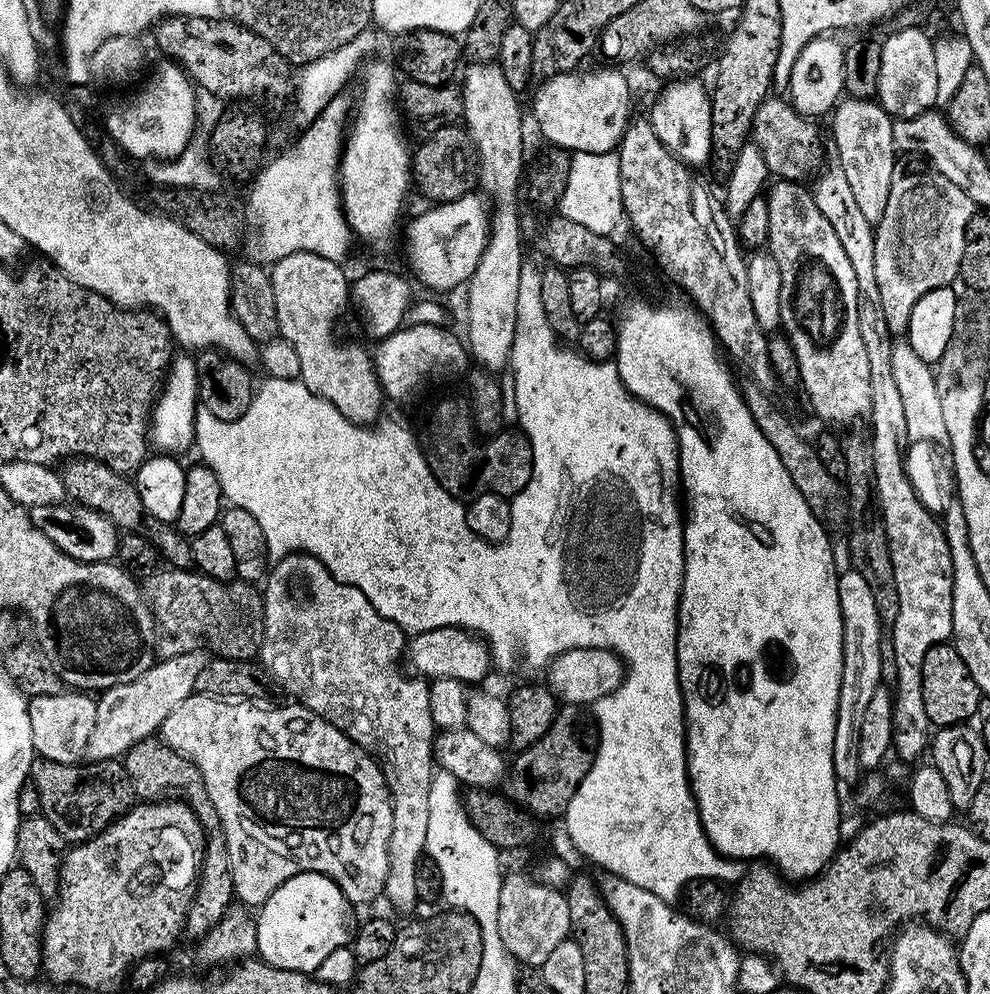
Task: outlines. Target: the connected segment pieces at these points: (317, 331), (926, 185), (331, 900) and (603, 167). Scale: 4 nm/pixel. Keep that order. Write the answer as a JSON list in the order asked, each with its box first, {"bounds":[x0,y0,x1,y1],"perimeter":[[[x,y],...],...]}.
[{"bounds":[270,252,386,426],"perimeter":[[[300,252],[290,254],[271,265],[270,275],[274,286],[274,310],[278,310],[279,339],[285,340],[298,354],[301,367],[300,381],[310,394],[330,402],[350,422],[372,426],[381,419],[380,403],[385,403],[386,397],[376,376],[374,360],[356,344],[343,344],[336,340],[332,331],[336,328],[336,319],[344,312],[344,307],[350,304],[350,280],[344,277],[343,267],[328,258],[318,254]]]},{"bounds":[874,170,974,334],"perimeter":[[[935,170],[927,171],[912,172],[909,176],[898,174],[892,179],[886,210],[882,210],[882,218],[874,225],[874,278],[878,278],[878,294],[882,298],[886,326],[894,334],[907,333],[910,314],[922,294],[930,294],[930,290],[947,288],[957,283],[966,226],[974,211],[972,199],[958,186],[954,186],[950,178]]]},{"bounds":[255,872,350,973],"perimeter":[[[312,872],[294,874],[258,908],[260,916],[255,917],[255,922],[259,959],[282,970],[315,973],[332,951],[349,943],[348,911],[350,905],[344,891],[330,877]]]},{"bounds":[558,152,623,236],"perimeter":[[[577,152],[573,155],[571,172],[563,198],[558,205],[559,213],[578,222],[588,230],[603,236],[611,235],[623,217],[621,202],[620,158],[617,153]]]}]

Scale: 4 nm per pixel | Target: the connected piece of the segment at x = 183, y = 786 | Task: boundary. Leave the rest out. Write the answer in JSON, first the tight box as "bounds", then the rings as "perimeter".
{"bounds":[122,738,234,938],"perimeter":[[[149,738],[138,742],[122,757],[124,769],[132,779],[137,797],[144,802],[155,802],[169,794],[175,794],[189,804],[194,810],[200,825],[204,827],[204,855],[200,861],[200,874],[196,881],[196,891],[190,907],[188,907],[187,935],[201,938],[224,916],[233,905],[234,893],[231,880],[231,866],[228,861],[226,836],[222,822],[218,818],[218,810],[214,810],[214,802],[210,802],[210,794],[206,794],[206,782],[198,770],[198,766],[187,756],[180,756],[170,745],[159,738]]]}

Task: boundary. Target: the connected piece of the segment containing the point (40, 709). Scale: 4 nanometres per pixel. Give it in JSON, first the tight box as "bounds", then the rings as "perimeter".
{"bounds":[29,690,96,764],"perimeter":[[[65,690],[29,699],[30,734],[34,734],[34,750],[39,759],[75,764],[84,756],[96,717],[96,700],[88,696],[91,695],[84,690]]]}

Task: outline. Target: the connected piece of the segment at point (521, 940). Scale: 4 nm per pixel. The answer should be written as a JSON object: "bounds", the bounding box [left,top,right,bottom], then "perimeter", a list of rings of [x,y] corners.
{"bounds":[498,872,572,966],"perimeter":[[[512,872],[501,879],[498,894],[498,934],[502,937],[502,946],[506,946],[508,954],[516,961],[524,966],[538,966],[546,962],[546,957],[554,950],[554,946],[558,946],[558,942],[569,939],[572,931],[570,906],[567,895],[561,889],[546,886],[529,873],[528,876],[524,872]]]}

